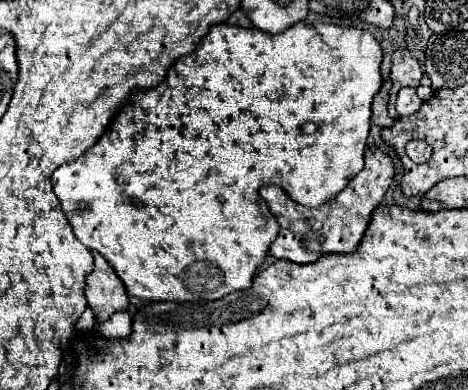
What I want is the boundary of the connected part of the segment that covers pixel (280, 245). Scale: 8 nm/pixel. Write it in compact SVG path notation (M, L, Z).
M369 146L365 150L365 168L347 184L347 188L335 200L331 200L331 204L323 208L301 206L293 202L289 194L279 186L261 188L261 198L267 202L271 214L281 226L277 240L271 244L271 250L269 250L271 256L285 258L297 264L311 264L323 254L353 252L359 246L371 222L373 212L381 206L385 192L393 182L393 176L395 176L393 160L385 152L381 152L377 146Z

